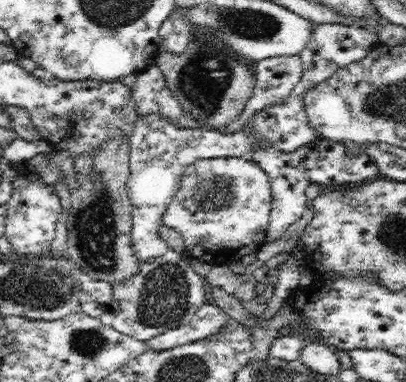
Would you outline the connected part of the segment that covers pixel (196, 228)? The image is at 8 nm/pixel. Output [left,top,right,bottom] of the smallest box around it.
[162,157,273,266]

